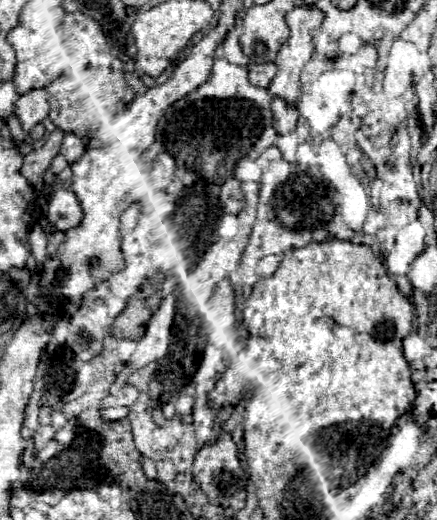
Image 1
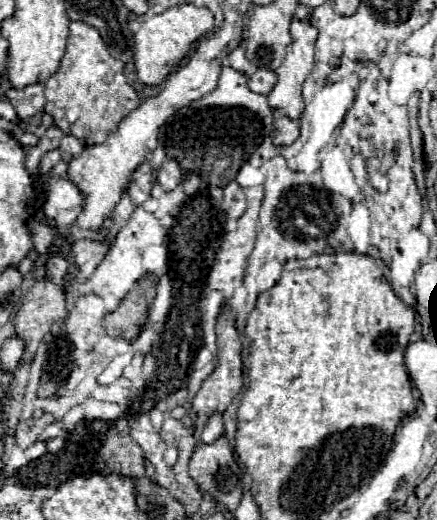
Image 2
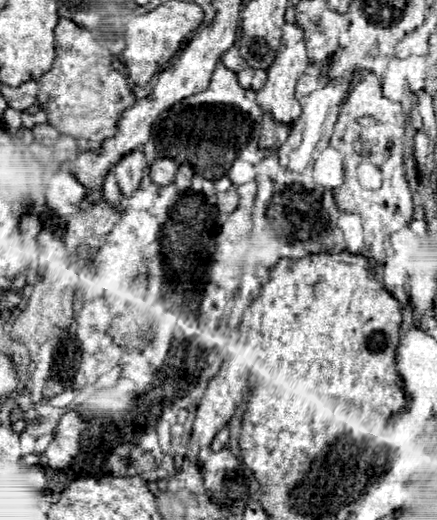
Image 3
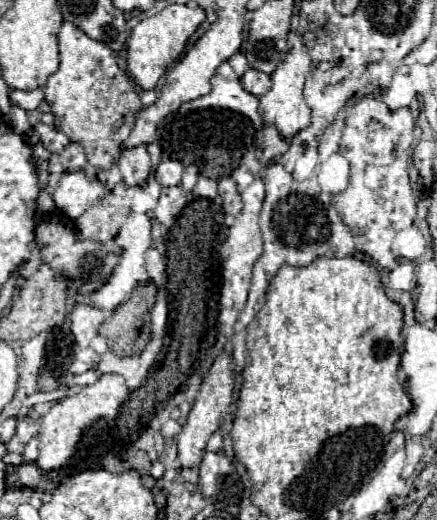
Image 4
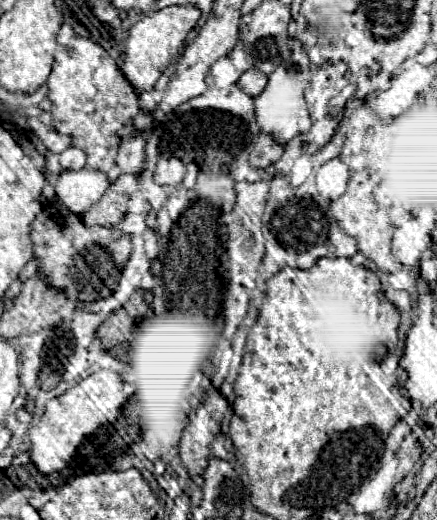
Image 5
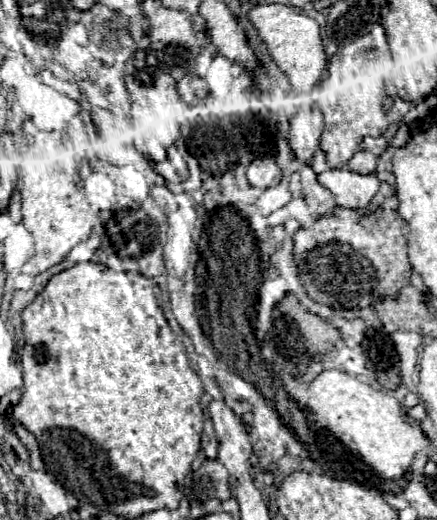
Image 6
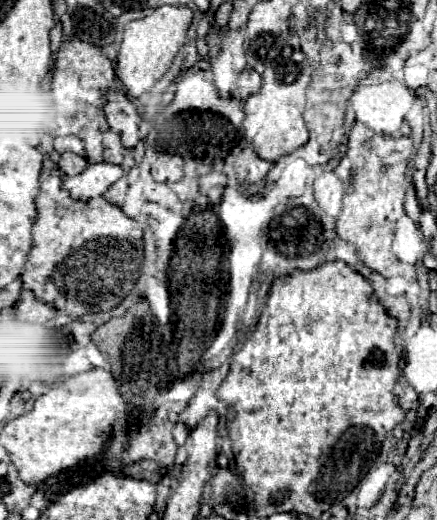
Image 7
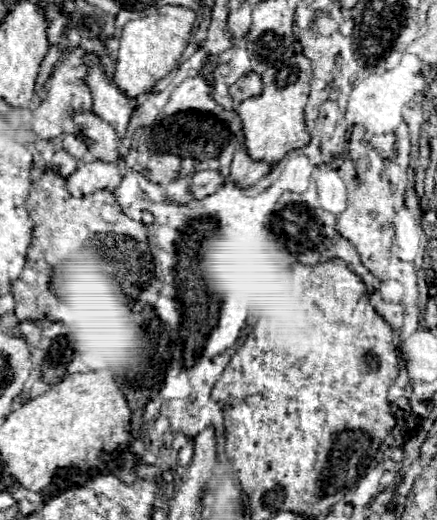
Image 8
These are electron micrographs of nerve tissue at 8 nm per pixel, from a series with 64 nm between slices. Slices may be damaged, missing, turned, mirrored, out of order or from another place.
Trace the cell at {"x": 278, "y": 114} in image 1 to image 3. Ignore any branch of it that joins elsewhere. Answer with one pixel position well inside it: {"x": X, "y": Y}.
{"x": 272, "y": 136}

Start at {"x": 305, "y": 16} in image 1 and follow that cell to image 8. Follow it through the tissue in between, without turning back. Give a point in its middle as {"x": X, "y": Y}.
{"x": 274, "y": 118}

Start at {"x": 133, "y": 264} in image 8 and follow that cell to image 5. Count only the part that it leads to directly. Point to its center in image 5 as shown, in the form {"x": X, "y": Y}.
{"x": 86, "y": 262}

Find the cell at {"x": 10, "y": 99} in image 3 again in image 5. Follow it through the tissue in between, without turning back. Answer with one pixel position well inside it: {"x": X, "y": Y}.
{"x": 29, "y": 101}

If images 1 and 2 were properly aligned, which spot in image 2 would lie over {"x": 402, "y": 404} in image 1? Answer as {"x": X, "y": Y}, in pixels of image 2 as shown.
{"x": 406, "y": 411}

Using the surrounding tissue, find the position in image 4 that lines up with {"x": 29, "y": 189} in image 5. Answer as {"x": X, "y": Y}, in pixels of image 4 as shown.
{"x": 29, "y": 189}

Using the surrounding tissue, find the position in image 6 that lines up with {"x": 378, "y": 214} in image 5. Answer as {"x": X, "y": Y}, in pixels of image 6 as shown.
{"x": 49, "y": 220}

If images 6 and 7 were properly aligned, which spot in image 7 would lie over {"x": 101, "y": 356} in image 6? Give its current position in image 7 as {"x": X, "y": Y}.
{"x": 321, "y": 357}

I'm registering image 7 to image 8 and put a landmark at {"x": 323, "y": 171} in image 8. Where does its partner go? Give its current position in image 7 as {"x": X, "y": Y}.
{"x": 320, "y": 176}

